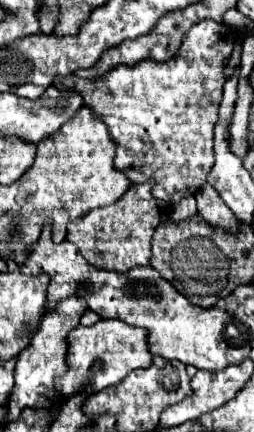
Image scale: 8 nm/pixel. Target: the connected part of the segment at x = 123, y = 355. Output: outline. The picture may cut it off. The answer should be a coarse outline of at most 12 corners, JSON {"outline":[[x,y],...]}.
{"outline":[[100,320],[70,334],[72,370],[56,380],[64,398],[104,358],[92,392],[152,366],[148,332]]}

